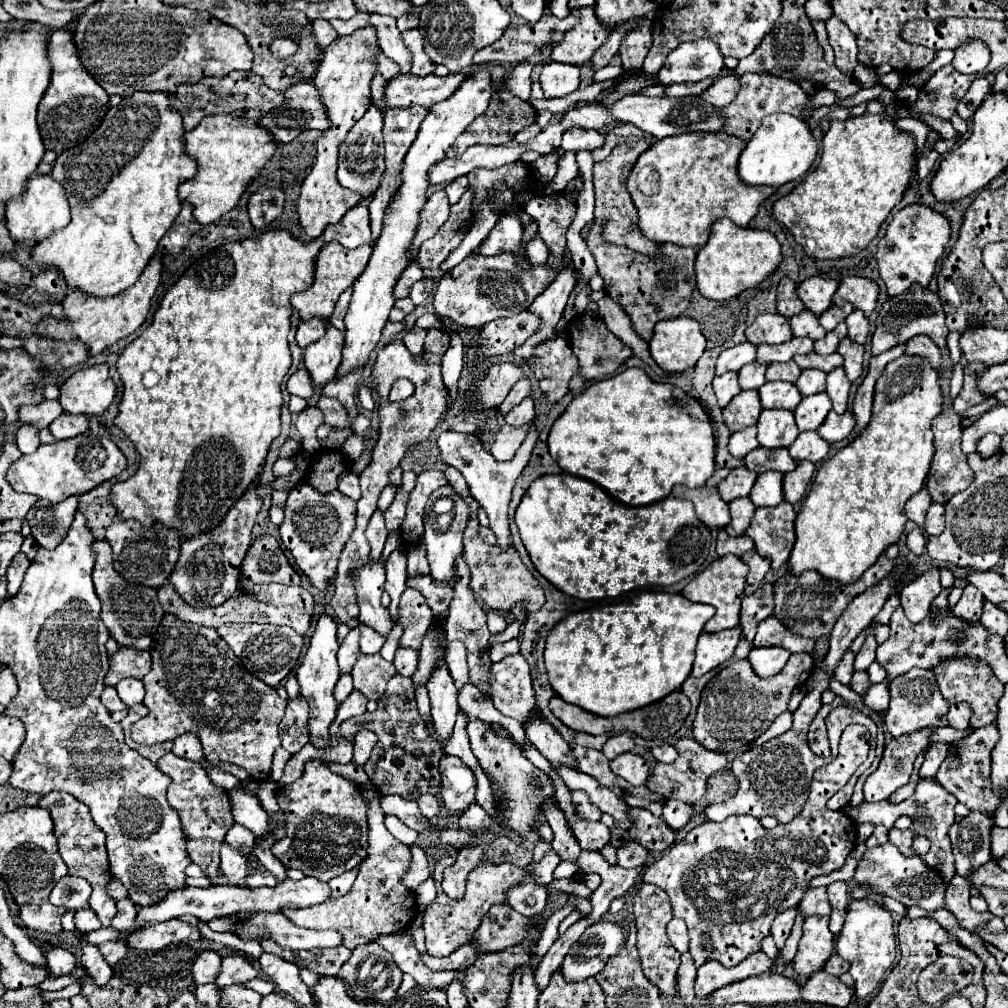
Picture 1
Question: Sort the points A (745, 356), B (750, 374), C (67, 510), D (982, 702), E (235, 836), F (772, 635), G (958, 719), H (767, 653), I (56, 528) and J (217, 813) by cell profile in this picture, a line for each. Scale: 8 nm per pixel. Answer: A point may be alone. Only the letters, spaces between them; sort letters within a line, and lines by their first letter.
A
B
C I
D
E
F
G
H
J

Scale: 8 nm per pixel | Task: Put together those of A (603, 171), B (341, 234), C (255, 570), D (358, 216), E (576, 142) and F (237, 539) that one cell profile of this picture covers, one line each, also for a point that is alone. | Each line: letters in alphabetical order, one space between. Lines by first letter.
A
B D
C
E
F

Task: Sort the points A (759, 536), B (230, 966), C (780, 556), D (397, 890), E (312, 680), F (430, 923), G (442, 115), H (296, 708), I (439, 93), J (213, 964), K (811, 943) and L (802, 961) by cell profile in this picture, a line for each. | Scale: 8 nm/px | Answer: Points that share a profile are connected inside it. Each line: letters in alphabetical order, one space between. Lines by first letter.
A C
B
D
E
F
G
H
I
J
K L

